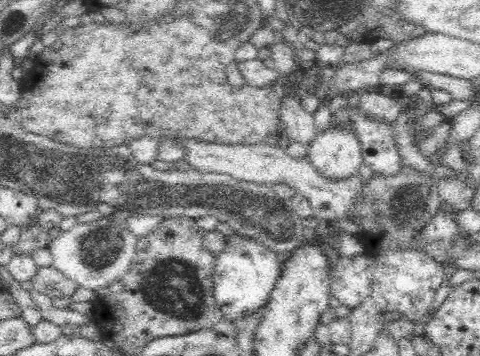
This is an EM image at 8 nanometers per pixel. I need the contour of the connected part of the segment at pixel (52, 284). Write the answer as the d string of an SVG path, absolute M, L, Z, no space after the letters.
M52 265L37 267L36 274L30 279L32 288L48 295L52 300L72 295L78 287Z

